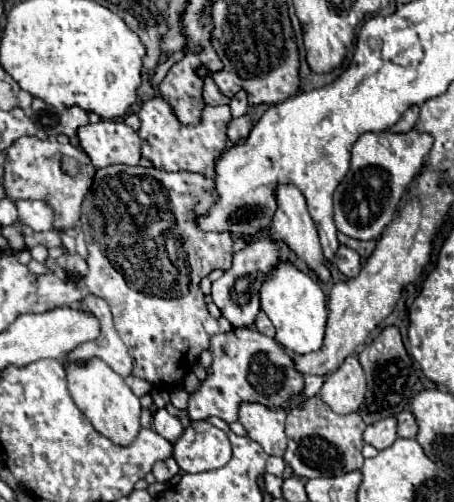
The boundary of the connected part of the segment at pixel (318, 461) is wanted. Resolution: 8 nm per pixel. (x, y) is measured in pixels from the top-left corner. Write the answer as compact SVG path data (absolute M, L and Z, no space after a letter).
M319 397L307 399L307 403L299 409L291 409L287 413L285 433L289 437L289 445L285 451L285 463L295 471L295 475L311 479L311 477L337 477L363 467L363 431L365 423L359 413L339 415L331 411Z

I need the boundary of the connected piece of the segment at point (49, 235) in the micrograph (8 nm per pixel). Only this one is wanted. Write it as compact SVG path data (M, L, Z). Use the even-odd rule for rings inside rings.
M43 231L43 233L31 233L31 235L23 235L25 245L31 249L35 245L45 245L45 247L59 247L61 245L61 237L57 231Z

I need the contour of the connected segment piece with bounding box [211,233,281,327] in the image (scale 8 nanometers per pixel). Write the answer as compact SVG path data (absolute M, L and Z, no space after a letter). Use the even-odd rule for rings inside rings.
M261 233L261 235L253 237L245 249L235 253L231 269L227 269L223 273L223 277L213 281L213 295L211 295L213 303L221 309L223 317L229 319L229 323L233 327L249 327L255 321L257 313L261 311L261 307L259 307L261 283L281 263L279 253L281 253L281 245L275 243L267 233Z

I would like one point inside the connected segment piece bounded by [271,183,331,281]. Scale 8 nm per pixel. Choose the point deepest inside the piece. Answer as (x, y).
(292, 224)

